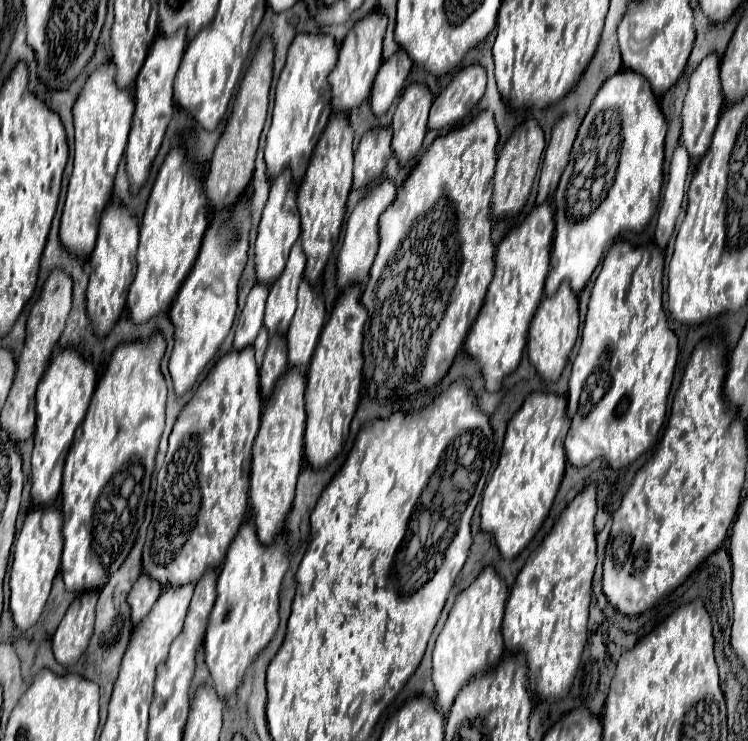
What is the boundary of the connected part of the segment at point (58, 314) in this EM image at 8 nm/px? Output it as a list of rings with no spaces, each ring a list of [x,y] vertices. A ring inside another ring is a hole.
[[[53,269],[41,289],[41,295],[37,303],[31,307],[29,319],[27,319],[27,335],[25,335],[25,345],[21,351],[21,357],[17,361],[17,371],[15,371],[15,381],[9,391],[7,403],[3,405],[1,411],[1,427],[15,439],[15,441],[25,441],[33,435],[35,429],[35,389],[37,383],[51,359],[53,347],[63,333],[67,315],[71,309],[71,277],[61,271]]]

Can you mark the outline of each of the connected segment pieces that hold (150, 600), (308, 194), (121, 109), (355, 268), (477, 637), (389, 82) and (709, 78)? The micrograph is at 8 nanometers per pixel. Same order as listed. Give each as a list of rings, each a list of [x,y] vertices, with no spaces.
[[[141,573],[139,579],[133,583],[133,587],[129,591],[129,597],[127,597],[127,603],[131,607],[133,625],[137,625],[151,611],[159,593],[161,593],[161,583],[151,579],[149,575]]]
[[[333,113],[315,151],[311,155],[311,163],[307,173],[301,181],[297,193],[297,207],[301,215],[301,245],[307,257],[305,279],[317,281],[333,245],[339,239],[343,217],[345,217],[345,203],[351,191],[351,171],[353,171],[353,129],[347,115]]]
[[[111,61],[101,63],[89,75],[73,105],[75,159],[73,173],[69,177],[59,237],[61,243],[77,257],[87,257],[95,247],[99,217],[113,195],[113,179],[127,145],[133,109],[133,93],[115,85],[115,65]]]
[[[383,179],[383,183],[375,185],[353,209],[353,213],[347,219],[347,227],[345,227],[345,241],[337,259],[337,285],[339,289],[345,289],[347,285],[353,283],[363,283],[369,277],[369,269],[373,265],[377,247],[379,247],[379,215],[393,203],[395,199],[395,183],[391,179]]]
[[[487,565],[477,579],[457,595],[453,609],[449,611],[449,617],[437,635],[435,649],[433,649],[433,685],[437,691],[437,709],[447,717],[451,703],[455,701],[455,695],[461,691],[461,687],[475,677],[477,673],[483,673],[489,667],[489,661],[493,657],[493,665],[497,665],[501,653],[503,653],[503,637],[501,637],[501,621],[505,611],[509,589],[505,581],[499,577],[499,573]]]
[[[399,49],[393,57],[383,61],[383,65],[379,67],[379,75],[375,77],[375,87],[371,89],[369,99],[371,109],[377,117],[381,117],[391,107],[395,97],[401,93],[409,71],[411,71],[411,59],[403,49]]]
[[[709,53],[701,65],[693,71],[693,75],[689,77],[689,91],[687,91],[687,97],[685,97],[685,105],[683,105],[683,111],[681,111],[681,119],[683,119],[683,129],[681,129],[681,145],[687,149],[689,157],[697,163],[705,151],[709,149],[709,143],[711,143],[711,137],[713,137],[713,131],[715,131],[715,125],[719,121],[719,115],[721,115],[721,105],[723,105],[723,93],[721,93],[721,87],[719,87],[719,55],[715,53]]]

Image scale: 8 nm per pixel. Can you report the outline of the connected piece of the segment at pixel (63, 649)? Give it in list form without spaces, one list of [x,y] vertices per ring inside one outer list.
[[[97,591],[81,593],[69,605],[63,621],[59,623],[51,639],[51,645],[53,655],[61,665],[73,665],[87,649],[87,643],[93,633],[95,603],[97,603]]]

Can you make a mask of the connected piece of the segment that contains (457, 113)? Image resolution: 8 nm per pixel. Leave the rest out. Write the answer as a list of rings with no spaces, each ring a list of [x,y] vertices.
[[[469,65],[455,73],[447,89],[433,101],[429,129],[445,129],[461,121],[483,97],[487,75],[481,65]]]

